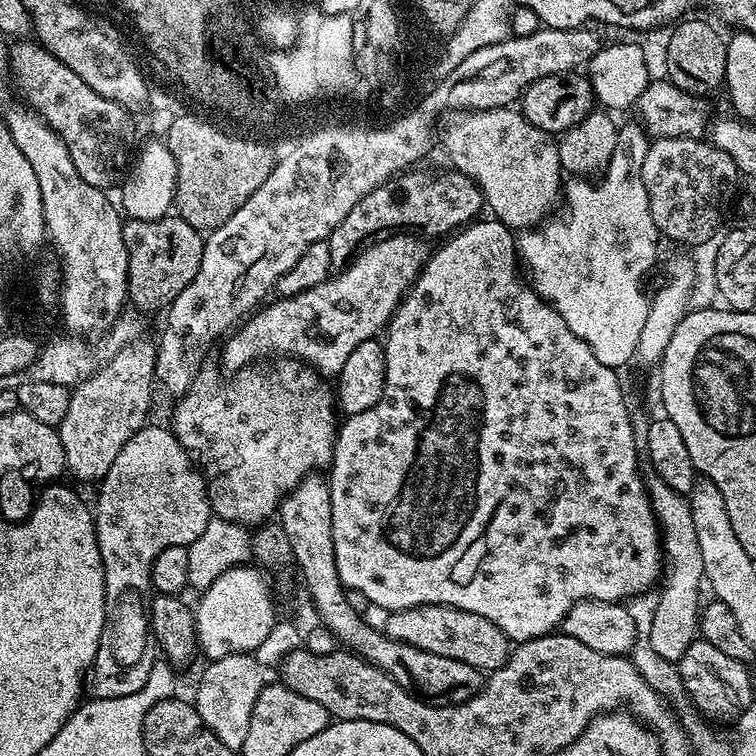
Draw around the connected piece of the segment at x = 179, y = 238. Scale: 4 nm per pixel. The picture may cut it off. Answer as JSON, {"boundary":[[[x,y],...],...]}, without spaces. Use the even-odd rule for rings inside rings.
{"boundary":[[[165,215],[160,219],[124,220],[123,242],[127,248],[127,292],[129,305],[144,312],[167,309],[193,281],[202,262],[204,241],[201,233],[179,216]]]}

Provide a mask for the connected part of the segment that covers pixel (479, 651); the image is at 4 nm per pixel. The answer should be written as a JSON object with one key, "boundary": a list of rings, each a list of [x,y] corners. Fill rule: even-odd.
{"boundary":[[[420,604],[417,608],[389,612],[383,633],[390,640],[438,654],[442,658],[454,658],[481,670],[501,668],[510,655],[508,635],[494,626],[494,622],[482,618],[482,614],[470,614],[448,604]]]}

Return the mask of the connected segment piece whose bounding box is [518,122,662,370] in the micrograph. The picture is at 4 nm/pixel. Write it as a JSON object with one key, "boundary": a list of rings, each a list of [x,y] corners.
{"boundary":[[[621,123],[616,129],[614,154],[600,178],[604,180],[593,182],[588,178],[572,178],[569,184],[567,181],[563,185],[562,200],[568,203],[564,224],[544,222],[521,231],[518,236],[518,256],[536,293],[562,314],[562,322],[566,322],[566,326],[590,346],[594,358],[598,358],[602,366],[617,370],[623,369],[623,364],[636,355],[638,338],[642,338],[642,326],[646,326],[650,307],[649,293],[644,293],[644,275],[655,266],[656,247],[662,243],[660,231],[650,214],[650,198],[642,182],[642,162],[646,162],[649,143],[650,137],[643,124]]]}

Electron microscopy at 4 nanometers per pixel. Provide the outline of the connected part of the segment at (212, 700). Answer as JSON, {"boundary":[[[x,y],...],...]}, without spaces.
{"boundary":[[[247,652],[230,654],[207,665],[209,668],[200,676],[194,703],[202,722],[222,742],[222,746],[240,749],[246,742],[246,730],[250,730],[250,714],[254,714],[254,702],[266,683],[266,668],[259,664],[255,655]]]}

